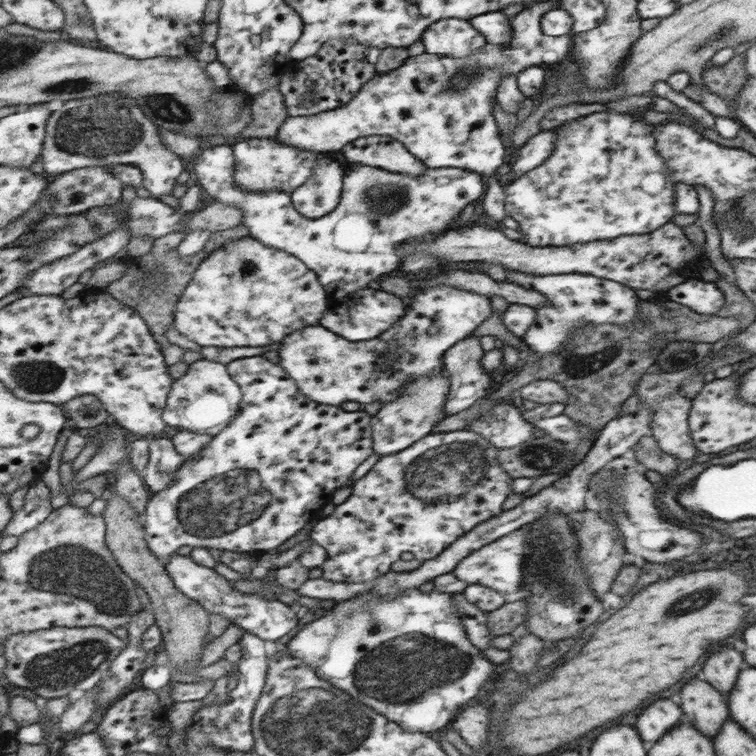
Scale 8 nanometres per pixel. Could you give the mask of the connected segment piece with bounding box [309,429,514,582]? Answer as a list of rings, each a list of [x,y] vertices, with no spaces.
[[[465,429],[430,433],[399,453],[381,457],[361,479],[353,483],[347,500],[336,506],[331,515],[319,519],[311,529],[309,537],[314,539],[314,544],[328,550],[328,561],[320,567],[323,571],[321,578],[337,582],[364,582],[382,577],[391,571],[394,562],[404,558],[404,554],[414,554],[421,562],[431,560],[482,522],[500,516],[508,499],[512,498],[514,478],[496,459],[499,449],[482,435]]]

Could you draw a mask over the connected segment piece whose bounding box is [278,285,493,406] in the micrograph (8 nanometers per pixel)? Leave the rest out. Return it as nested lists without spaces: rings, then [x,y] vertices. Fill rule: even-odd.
[[[434,285],[406,300],[406,315],[388,331],[372,340],[349,342],[320,325],[305,327],[288,334],[288,337],[280,342],[282,347],[278,350],[280,353],[279,365],[296,381],[300,393],[316,403],[340,406],[345,402],[354,401],[360,402],[363,406],[379,401],[384,404],[394,401],[400,391],[404,389],[404,385],[414,381],[416,377],[436,375],[444,370],[442,361],[446,352],[452,349],[456,342],[460,343],[464,336],[469,336],[476,326],[480,326],[493,314],[491,298],[475,294],[475,292],[459,290],[452,286]]]

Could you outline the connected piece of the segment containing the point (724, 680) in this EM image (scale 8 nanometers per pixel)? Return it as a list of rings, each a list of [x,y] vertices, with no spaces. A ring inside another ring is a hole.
[[[724,648],[712,654],[712,658],[708,658],[708,662],[702,668],[702,674],[706,676],[704,680],[710,682],[716,690],[730,692],[738,680],[742,664],[742,654],[738,654],[732,648]]]

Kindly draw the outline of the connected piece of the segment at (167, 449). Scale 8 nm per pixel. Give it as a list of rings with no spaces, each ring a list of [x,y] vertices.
[[[161,435],[150,441],[151,461],[148,468],[141,473],[148,488],[156,494],[162,490],[168,490],[176,482],[176,476],[184,468],[187,458],[179,451],[174,439]]]

